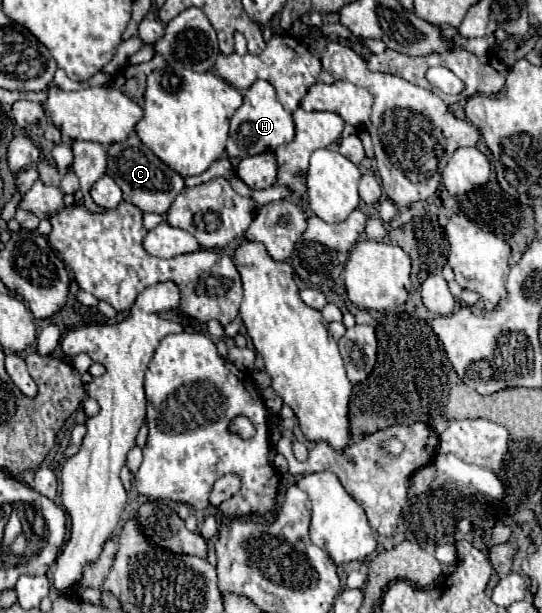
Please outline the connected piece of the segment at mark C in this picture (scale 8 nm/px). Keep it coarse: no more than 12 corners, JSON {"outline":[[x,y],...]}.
{"outline":[[136,134],[108,146],[124,200],[164,216],[184,178]]}

